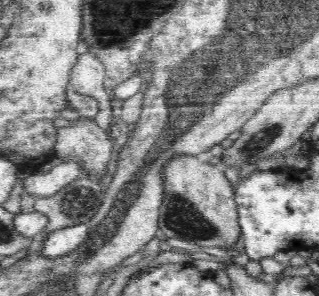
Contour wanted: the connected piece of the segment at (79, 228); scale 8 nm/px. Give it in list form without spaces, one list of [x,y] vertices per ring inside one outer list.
[[[88,223],[61,227],[51,231],[49,238],[39,248],[45,258],[57,258],[77,250],[89,236]]]

